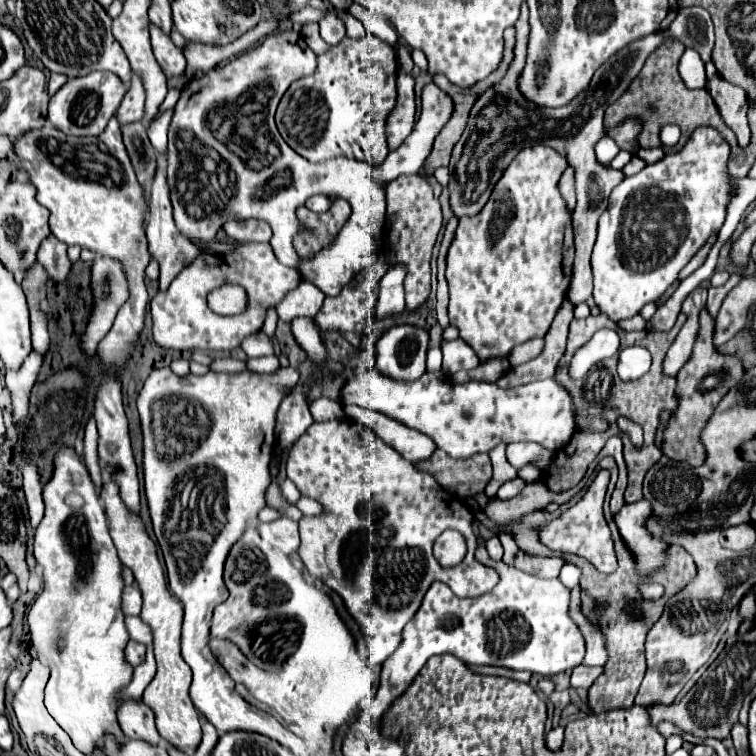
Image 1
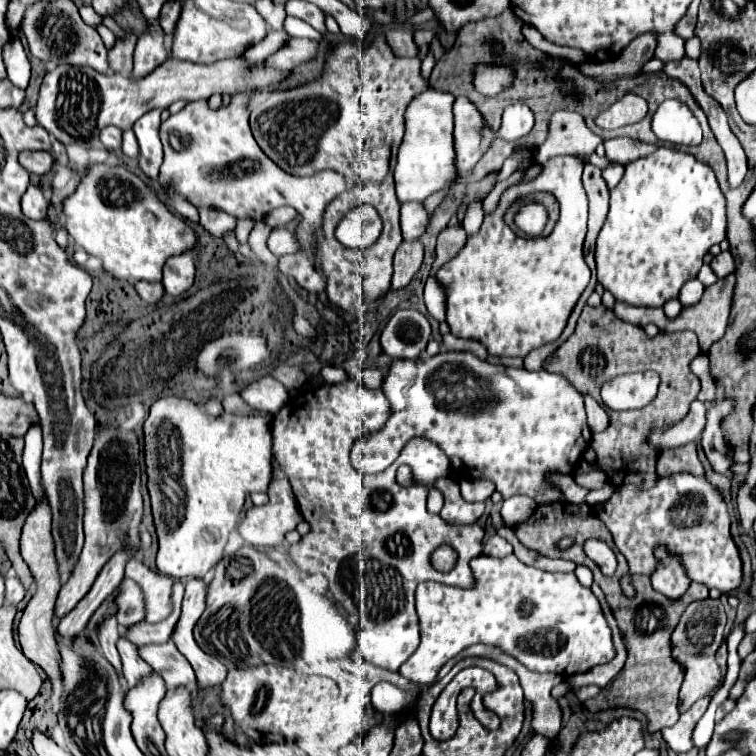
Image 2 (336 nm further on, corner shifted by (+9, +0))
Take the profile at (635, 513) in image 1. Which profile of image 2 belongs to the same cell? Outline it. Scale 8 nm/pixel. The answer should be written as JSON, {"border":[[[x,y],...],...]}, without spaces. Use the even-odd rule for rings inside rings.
{"border":[[[673,473],[669,477],[657,477],[655,485],[649,489],[641,489],[637,485],[621,485],[615,489],[609,501],[595,503],[595,515],[605,523],[611,531],[617,549],[627,557],[631,573],[649,575],[653,571],[653,545],[669,545],[675,553],[681,553],[685,561],[687,573],[693,581],[703,583],[707,587],[715,587],[719,591],[735,591],[743,581],[743,561],[739,549],[731,537],[731,519],[727,511],[727,503],[721,491],[709,483],[705,477],[697,477],[691,473]]]}

